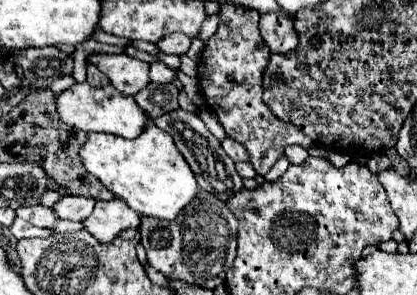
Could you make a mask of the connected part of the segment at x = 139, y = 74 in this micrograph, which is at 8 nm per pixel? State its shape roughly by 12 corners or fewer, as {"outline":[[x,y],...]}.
{"outline":[[127,54],[89,58],[125,96],[149,84],[149,64]]}

